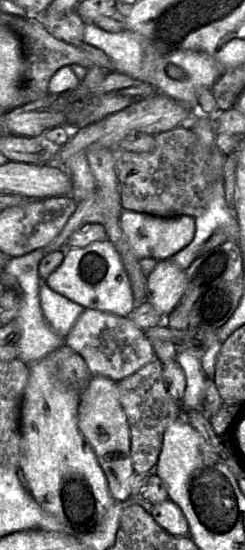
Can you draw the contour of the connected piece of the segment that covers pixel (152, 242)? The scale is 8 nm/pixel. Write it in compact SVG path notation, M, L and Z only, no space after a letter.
M123 210L120 227L138 259L153 258L160 261L171 258L191 243L195 235L195 218L188 215L165 218Z

